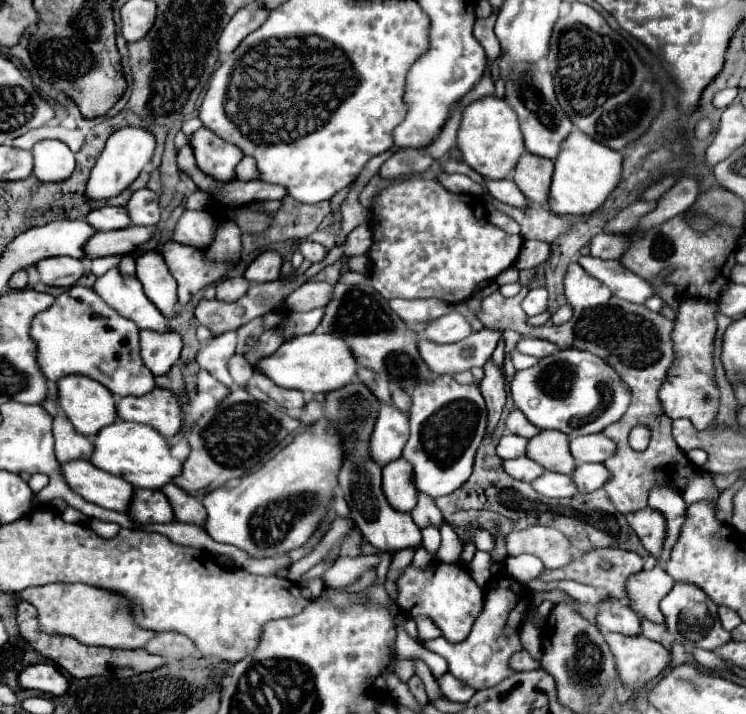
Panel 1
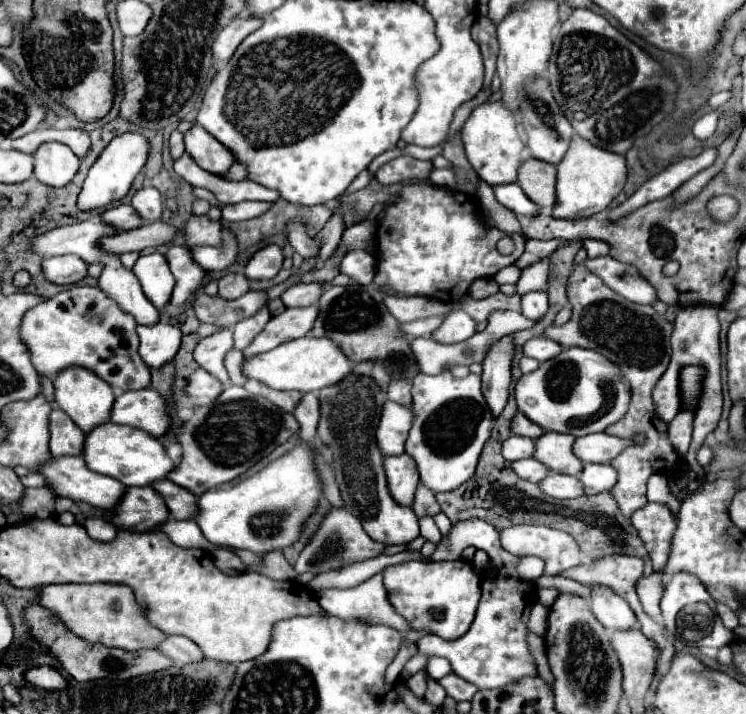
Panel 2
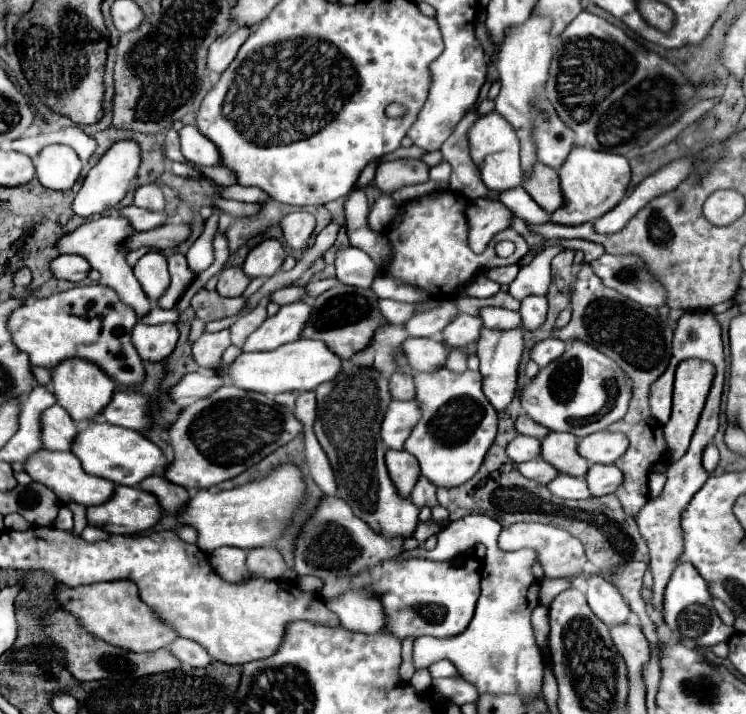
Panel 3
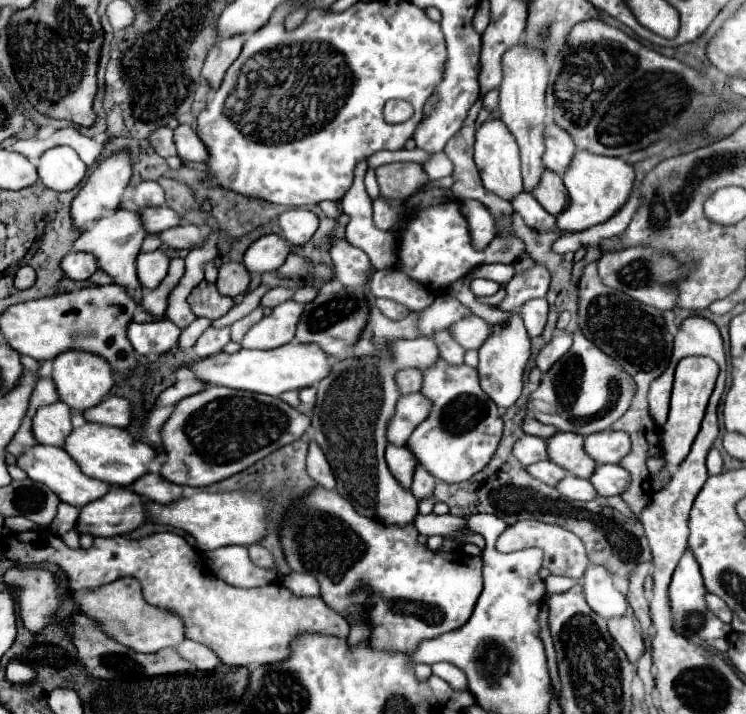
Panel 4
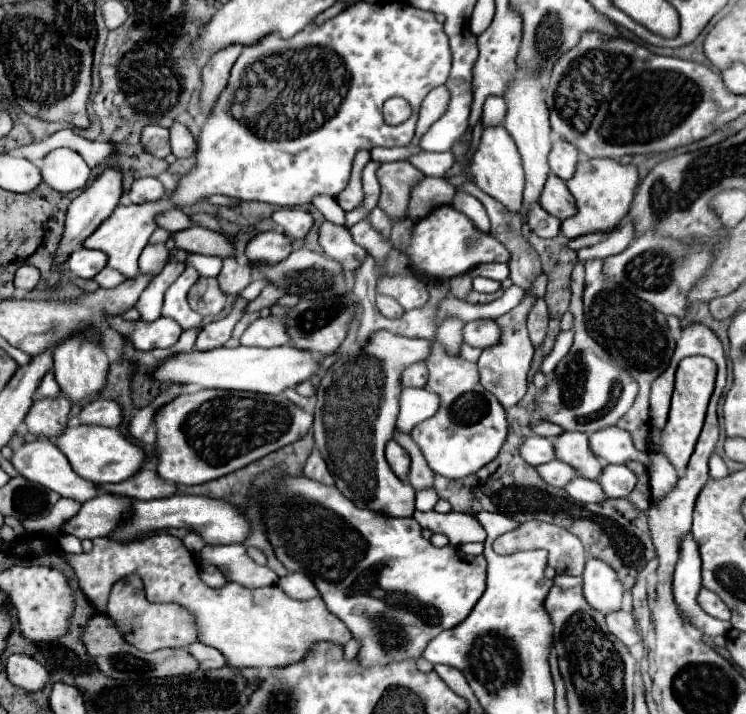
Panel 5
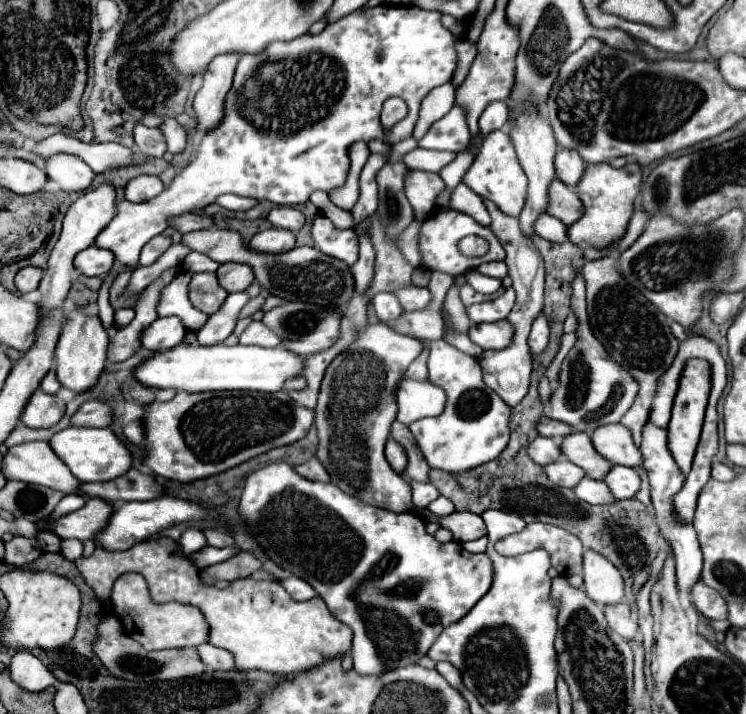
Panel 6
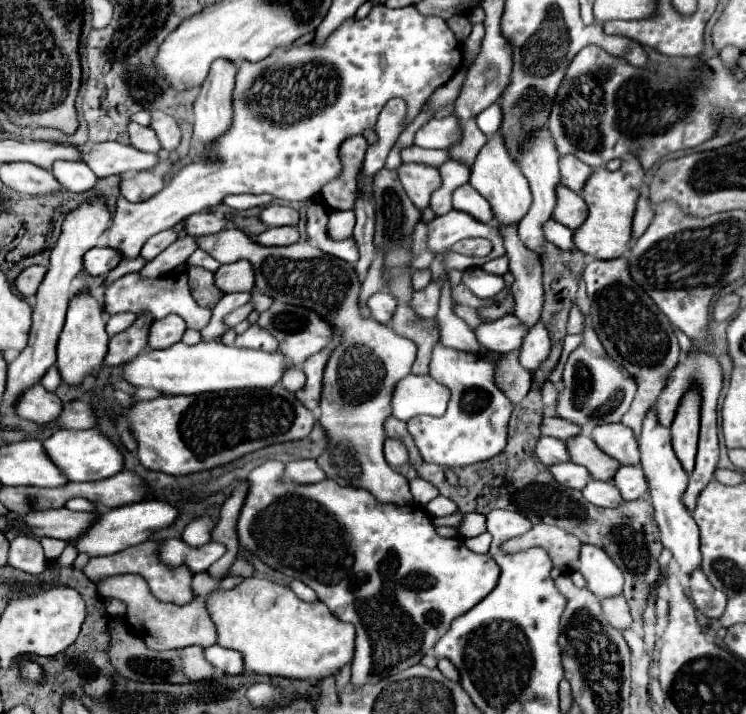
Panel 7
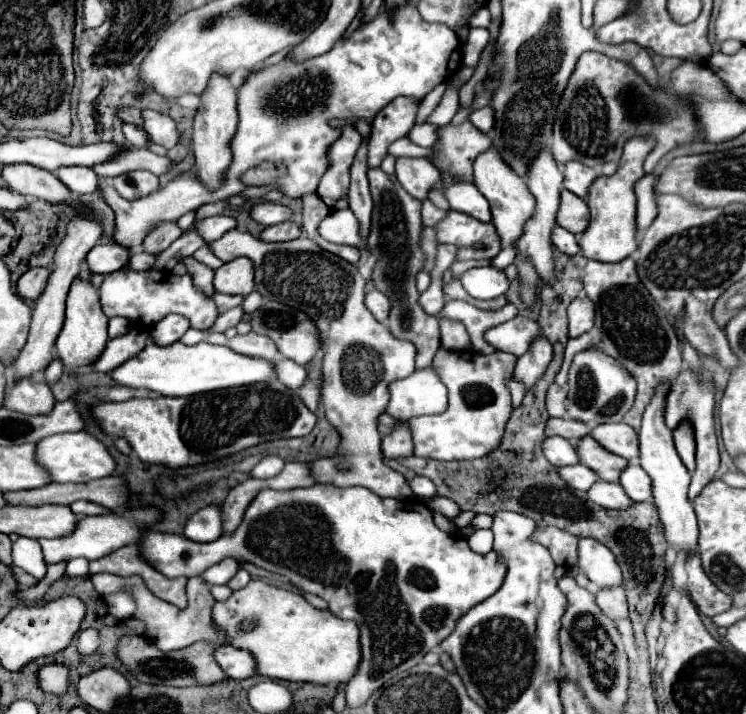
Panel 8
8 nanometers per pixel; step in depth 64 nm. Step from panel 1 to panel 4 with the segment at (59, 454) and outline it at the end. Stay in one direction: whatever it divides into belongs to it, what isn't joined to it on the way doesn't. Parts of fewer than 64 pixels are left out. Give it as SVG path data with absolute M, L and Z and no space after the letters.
M64 402L38 408L32 424L34 436L40 444L64 448L66 436L72 432L71 410Z

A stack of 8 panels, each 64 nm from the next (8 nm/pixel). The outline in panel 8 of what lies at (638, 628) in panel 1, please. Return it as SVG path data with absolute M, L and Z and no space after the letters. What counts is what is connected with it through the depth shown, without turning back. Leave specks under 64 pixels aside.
M580 538L578 542L578 568L588 576L594 588L622 586L622 572L612 552L592 538Z

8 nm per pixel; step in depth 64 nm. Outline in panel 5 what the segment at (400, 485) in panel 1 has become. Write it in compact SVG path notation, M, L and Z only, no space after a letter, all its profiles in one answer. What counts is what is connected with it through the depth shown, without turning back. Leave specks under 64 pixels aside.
M390 440L386 444L386 460L392 472L396 474L401 480L406 479L410 468L410 456L404 448L400 448L400 444L396 444L394 440Z

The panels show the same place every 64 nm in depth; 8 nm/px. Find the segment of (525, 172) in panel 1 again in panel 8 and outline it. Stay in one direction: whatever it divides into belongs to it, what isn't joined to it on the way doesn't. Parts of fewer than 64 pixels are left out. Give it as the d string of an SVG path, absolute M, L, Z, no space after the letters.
M564 188L562 196L560 196L558 216L556 216L558 226L568 228L572 234L580 234L586 230L588 220L590 220L590 212L588 212L586 200L580 200L580 196L576 196Z

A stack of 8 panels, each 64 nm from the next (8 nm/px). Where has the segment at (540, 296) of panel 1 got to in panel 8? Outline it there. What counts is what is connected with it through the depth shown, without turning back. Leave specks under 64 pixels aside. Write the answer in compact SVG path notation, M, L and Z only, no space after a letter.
M540 334L530 344L528 352L518 358L514 376L520 382L524 382L526 388L530 390L534 386L534 382L544 374L544 368L548 366L550 360L552 360L552 344L548 342L548 338L544 338L544 334Z

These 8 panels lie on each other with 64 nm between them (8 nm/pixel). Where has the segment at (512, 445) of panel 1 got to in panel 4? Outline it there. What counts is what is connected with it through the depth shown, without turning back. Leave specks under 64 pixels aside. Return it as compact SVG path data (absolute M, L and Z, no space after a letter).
M522 436L514 444L512 454L518 458L518 462L522 466L528 466L532 462L540 462L540 460L548 458L548 454L546 454L546 442L542 438L536 438L536 436Z

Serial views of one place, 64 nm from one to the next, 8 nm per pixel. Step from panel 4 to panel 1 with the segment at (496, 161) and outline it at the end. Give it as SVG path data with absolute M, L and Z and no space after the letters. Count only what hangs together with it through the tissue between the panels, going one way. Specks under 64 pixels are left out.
M484 96L480 100L474 100L462 110L456 146L462 152L462 160L472 170L492 180L506 178L516 166L518 158L526 152L516 112L498 96Z

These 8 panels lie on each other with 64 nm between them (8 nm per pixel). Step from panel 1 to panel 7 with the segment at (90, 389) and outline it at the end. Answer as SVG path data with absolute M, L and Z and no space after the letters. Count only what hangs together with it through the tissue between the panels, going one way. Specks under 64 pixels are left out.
M88 292L76 294L70 300L66 324L58 340L58 360L56 360L56 368L60 370L64 384L80 386L94 370L98 370L104 364L104 356L108 350L108 340L110 340L104 326L106 326L106 320L102 316L102 308L92 294Z

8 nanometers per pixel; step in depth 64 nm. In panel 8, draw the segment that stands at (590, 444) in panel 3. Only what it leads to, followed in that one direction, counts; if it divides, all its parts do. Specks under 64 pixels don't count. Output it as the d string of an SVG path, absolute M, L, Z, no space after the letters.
M618 422L618 424L600 424L596 426L590 436L604 446L608 452L626 458L628 462L638 458L638 436L632 426Z

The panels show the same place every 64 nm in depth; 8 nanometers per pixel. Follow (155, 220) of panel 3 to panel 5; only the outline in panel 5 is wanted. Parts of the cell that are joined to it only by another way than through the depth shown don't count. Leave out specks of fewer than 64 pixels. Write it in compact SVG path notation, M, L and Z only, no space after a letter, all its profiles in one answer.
M168 210L168 212L158 214L156 224L158 224L158 228L164 228L168 232L176 232L176 230L184 230L184 228L192 226L190 218L180 210Z

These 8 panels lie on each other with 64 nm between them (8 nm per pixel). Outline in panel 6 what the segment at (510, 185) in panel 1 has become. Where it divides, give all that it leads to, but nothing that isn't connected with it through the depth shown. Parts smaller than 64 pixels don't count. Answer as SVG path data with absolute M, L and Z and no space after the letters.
M542 212L538 216L538 220L534 222L534 230L538 236L542 236L544 240L550 240L550 242L566 242L568 236L566 236L566 224L562 224L560 220L556 220L554 216Z

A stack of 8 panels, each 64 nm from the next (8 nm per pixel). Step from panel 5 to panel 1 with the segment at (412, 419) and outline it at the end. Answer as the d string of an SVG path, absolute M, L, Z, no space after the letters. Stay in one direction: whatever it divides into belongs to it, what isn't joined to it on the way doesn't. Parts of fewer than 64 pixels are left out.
M382 406L374 432L370 436L370 456L382 468L390 462L400 458L404 444L408 442L408 416L394 406Z

